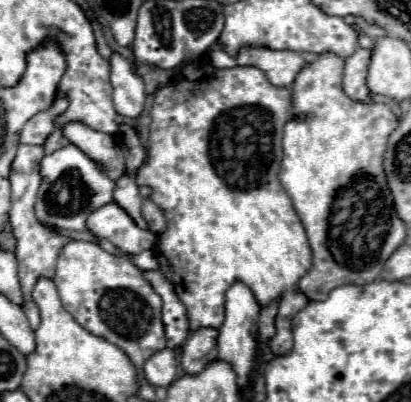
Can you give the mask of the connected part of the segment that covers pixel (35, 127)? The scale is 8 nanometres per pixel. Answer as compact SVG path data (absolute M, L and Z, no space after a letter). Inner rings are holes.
M58 99L50 109L40 111L38 115L34 115L24 129L20 131L20 141L22 143L30 143L30 145L42 145L46 141L46 137L52 131L52 119L54 115L60 115L66 109L66 99Z

